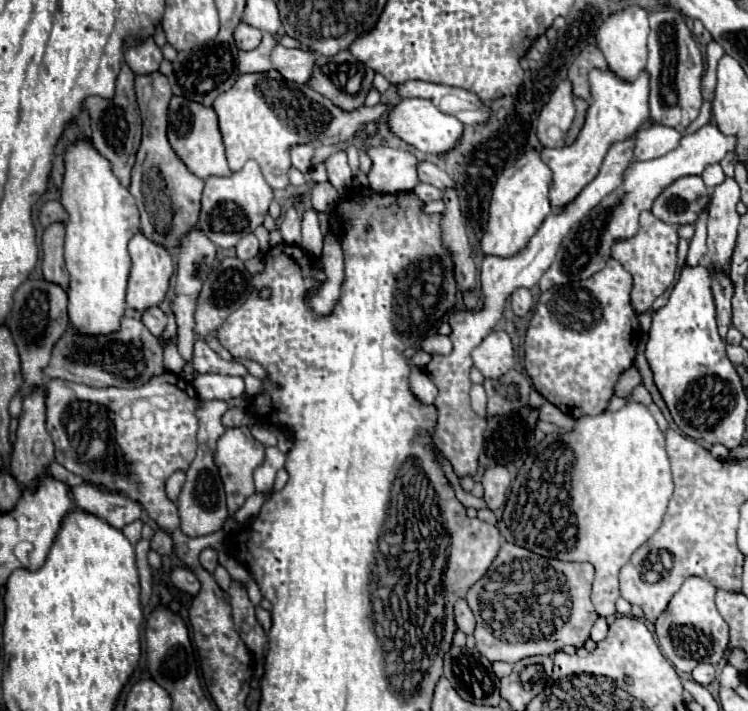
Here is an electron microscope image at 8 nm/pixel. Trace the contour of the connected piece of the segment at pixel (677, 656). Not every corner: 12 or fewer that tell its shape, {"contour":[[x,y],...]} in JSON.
{"contour":[[689,577],[655,623],[683,673],[719,665],[729,627],[715,587]]}

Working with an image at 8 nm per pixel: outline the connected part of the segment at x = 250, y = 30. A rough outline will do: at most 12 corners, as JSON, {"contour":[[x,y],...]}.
{"contour":[[239,23],[233,33],[239,49],[251,51],[261,43],[259,29]]}

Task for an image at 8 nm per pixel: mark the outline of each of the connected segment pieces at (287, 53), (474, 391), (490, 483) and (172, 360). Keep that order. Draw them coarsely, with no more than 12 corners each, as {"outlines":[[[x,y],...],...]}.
{"outlines":[[[277,43],[273,69],[285,79],[307,83],[315,53]],[[483,385],[471,387],[471,407],[483,419],[487,417]],[[487,467],[481,483],[487,507],[499,509],[511,483],[507,467]],[[175,345],[163,349],[163,365],[179,373],[185,361]]]}

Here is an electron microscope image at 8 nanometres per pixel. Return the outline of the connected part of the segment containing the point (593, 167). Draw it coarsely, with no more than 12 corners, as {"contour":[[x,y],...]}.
{"contour":[[589,73],[593,103],[571,147],[543,149],[559,209],[607,149],[649,119],[649,73]]}

